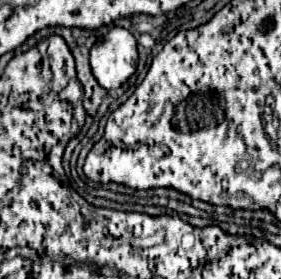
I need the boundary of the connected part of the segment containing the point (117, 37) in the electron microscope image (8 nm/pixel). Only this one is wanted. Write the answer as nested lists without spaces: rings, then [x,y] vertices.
[[[111,28],[89,54],[95,80],[105,90],[117,90],[137,68],[137,42],[125,28]]]

